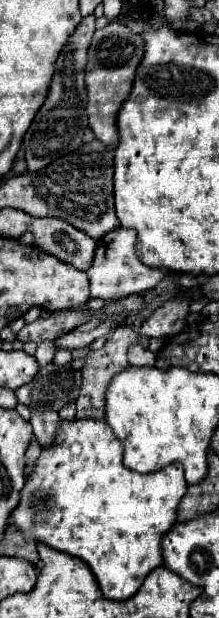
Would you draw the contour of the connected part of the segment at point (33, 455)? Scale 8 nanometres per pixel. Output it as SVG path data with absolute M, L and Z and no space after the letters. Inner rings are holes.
M31 437L31 443L29 443L29 447L27 447L27 469L25 469L27 475L31 473L31 467L33 467L33 463L35 463L35 459L39 457L39 451L41 451L41 447L39 447L37 439Z

